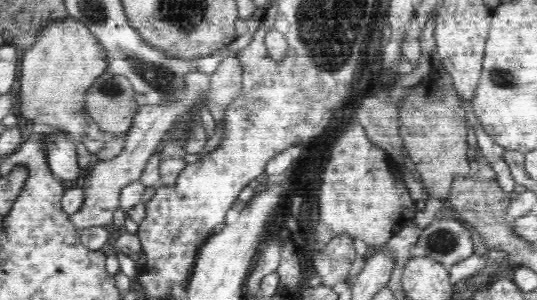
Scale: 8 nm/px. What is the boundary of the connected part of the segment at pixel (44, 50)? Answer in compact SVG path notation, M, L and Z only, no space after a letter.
M71 17L60 20L58 23L50 23L45 29L39 31L35 36L35 44L26 50L20 61L20 79L18 79L20 91L16 96L17 101L20 101L18 103L20 122L24 121L32 125L46 124L56 130L66 131L76 137L78 143L83 143L90 153L97 154L103 150L112 135L102 132L98 124L89 117L84 105L88 87L98 75L107 71L104 53L96 42L96 38L90 34L90 30Z

